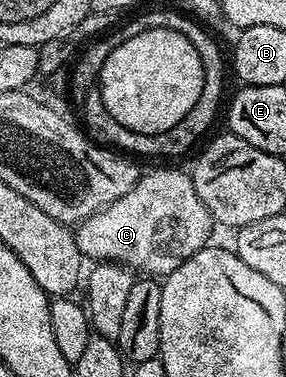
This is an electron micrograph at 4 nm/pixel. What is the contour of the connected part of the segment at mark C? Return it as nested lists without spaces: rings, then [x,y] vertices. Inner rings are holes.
[[[154,169],[151,173],[143,172],[132,191],[128,191],[128,195],[124,195],[107,209],[101,209],[84,219],[81,225],[77,226],[74,238],[83,258],[90,260],[91,257],[91,262],[117,263],[139,274],[165,279],[196,251],[207,248],[210,225],[212,226],[210,212],[204,207],[200,195],[196,195],[193,176],[189,172],[181,173],[178,169]]]

